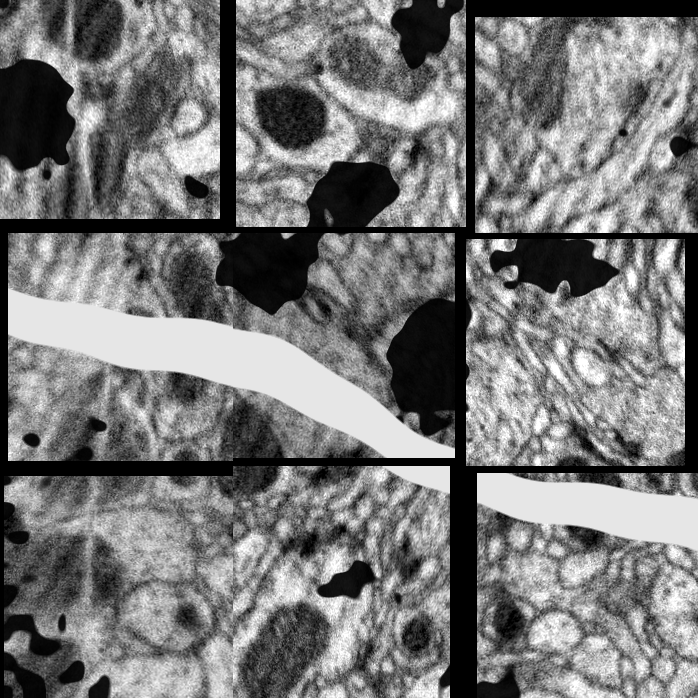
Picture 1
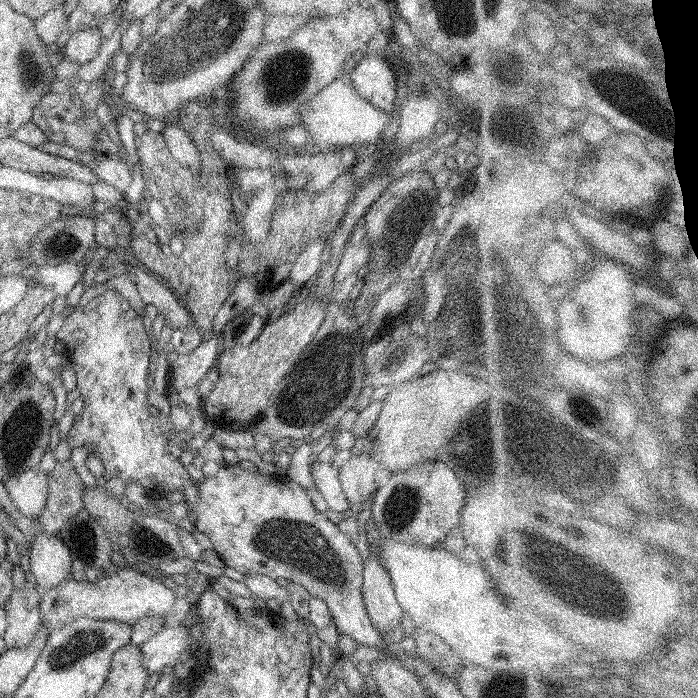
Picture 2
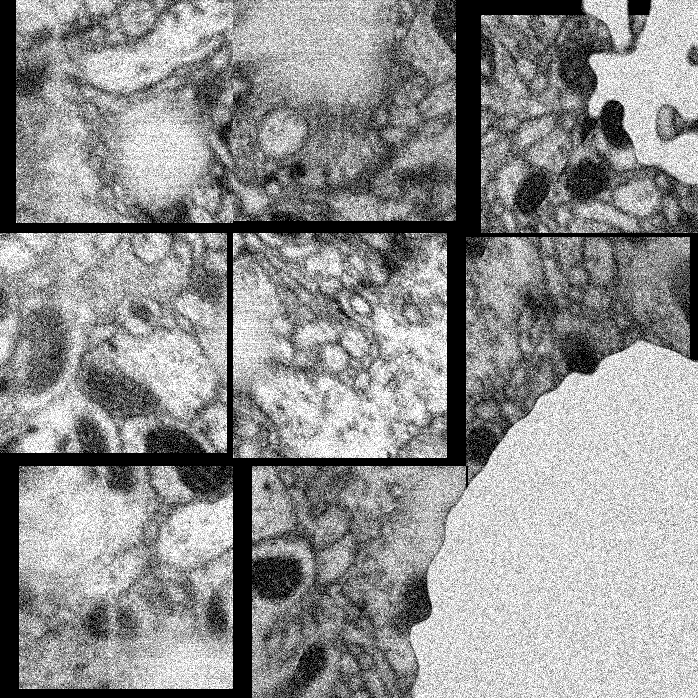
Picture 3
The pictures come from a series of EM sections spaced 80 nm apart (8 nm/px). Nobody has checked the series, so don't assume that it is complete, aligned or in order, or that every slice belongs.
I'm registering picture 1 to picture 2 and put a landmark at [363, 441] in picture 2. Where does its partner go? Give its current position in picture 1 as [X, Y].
[219, 544]

